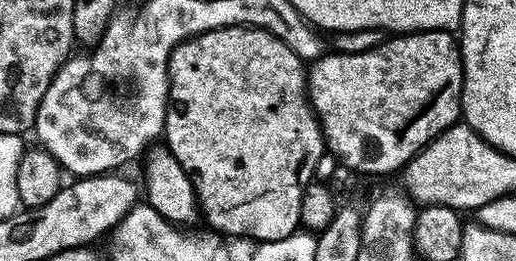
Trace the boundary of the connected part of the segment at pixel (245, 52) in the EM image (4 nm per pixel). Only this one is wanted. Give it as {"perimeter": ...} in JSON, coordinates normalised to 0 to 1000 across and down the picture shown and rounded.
{"perimeter":[[[428,103],[417,119],[405,119],[393,134],[382,134],[378,149],[360,149],[329,207],[326,261],[329,291],[329,387],[322,398],[322,498],[318,506],[320,559],[349,617],[357,663],[372,693],[376,743],[384,751],[384,774],[395,839],[409,854],[417,889],[432,904],[463,900],[469,916],[492,916],[500,931],[543,923],[576,889],[581,870],[581,785],[591,716],[610,682],[609,651],[624,609],[624,579],[634,575],[632,540],[624,525],[624,475],[616,464],[607,410],[601,402],[597,360],[597,257],[595,245],[543,142],[527,142],[502,103]]]}

